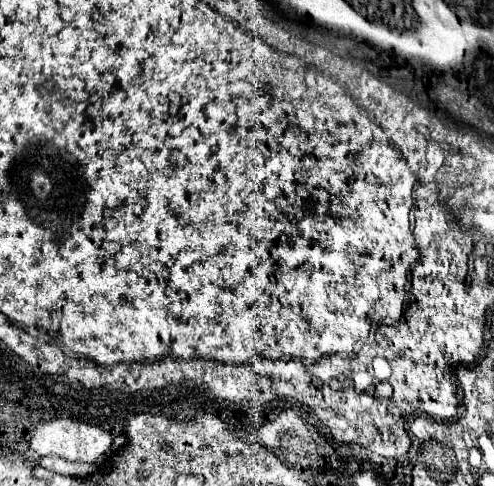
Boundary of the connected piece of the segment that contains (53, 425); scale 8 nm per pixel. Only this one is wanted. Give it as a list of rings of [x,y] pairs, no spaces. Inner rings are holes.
[[[53,418],[51,422],[39,424],[29,442],[39,456],[59,456],[69,462],[87,462],[95,466],[101,460],[101,456],[111,448],[111,440],[111,434],[99,426],[89,426],[71,418]]]

